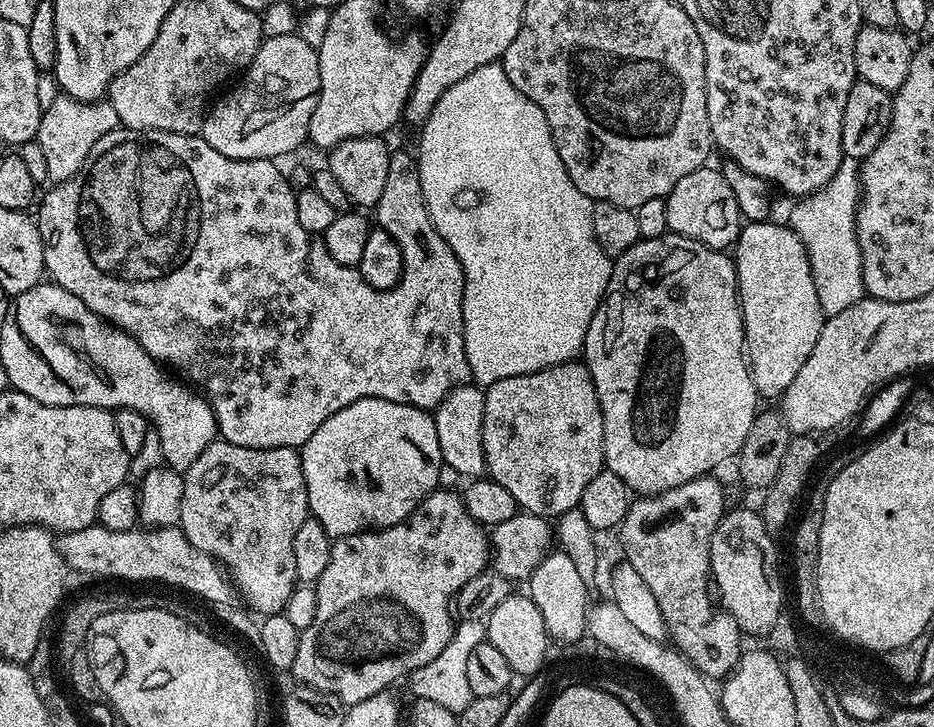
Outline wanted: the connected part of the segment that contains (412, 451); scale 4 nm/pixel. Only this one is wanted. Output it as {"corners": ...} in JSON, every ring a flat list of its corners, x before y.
{"corners":[[362,398,358,402,338,410,338,414,326,418,326,422,322,422,322,426,318,426,318,430,314,430,314,434,310,434,310,438,299,449,299,454,300,460,304,463,304,477,308,479,308,502,311,515,315,519,316,516,320,519,321,526,332,535,332,538,353,536,359,532,371,532,377,528,389,528,402,523,411,512,415,512,420,507,424,497,441,487,440,471,445,471,446,468,444,451,440,445,433,413,423,408,417,408,414,404,407,404,402,400,384,400,382,398]]}

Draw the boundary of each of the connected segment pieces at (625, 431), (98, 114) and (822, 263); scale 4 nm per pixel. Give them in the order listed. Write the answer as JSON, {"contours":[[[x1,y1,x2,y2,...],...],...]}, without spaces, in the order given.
{"contours":[[[665,234,658,238,650,238,649,240,641,238,634,246,630,246,630,250,626,250,621,256,615,257,612,265,612,283,606,293,606,299,601,304,600,309,596,312,596,316,590,322,590,330,586,334,586,342,584,343,584,351,582,353,583,363,588,365,590,374,596,383,596,389,600,395,600,405,604,411,604,441,605,441,605,459,609,469,617,472,625,482,628,483,629,488,635,490,640,494,655,494,657,492,665,492,674,486,682,486,686,482,690,482,694,478,711,473,712,468,719,466,723,460,728,460,737,455,740,449,743,448,746,438,750,434,750,430,754,426,756,417,758,415,759,406,762,403,762,397,756,390,756,380,752,377,752,370,750,361,746,355,746,337,744,335,744,313,740,311,740,286,736,283,736,266,733,257,727,251,719,248,711,248,702,242,698,242,694,238,686,236,678,236,675,234]],[[59,94,52,106,43,111,36,139,46,155,49,179,53,183,60,183,72,177,84,165,98,138,120,125,120,116,111,101,84,101]],[[845,156,838,174,817,192,797,199,792,208,790,227,802,238,808,250,820,305,825,317,842,314,858,301,865,299,864,258,860,238,856,233,856,215,860,211,861,169,853,156]]]}

